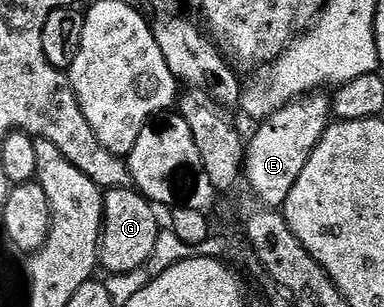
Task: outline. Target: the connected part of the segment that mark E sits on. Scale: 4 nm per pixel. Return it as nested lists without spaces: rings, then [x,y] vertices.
[[[314,92],[303,94],[293,99],[283,108],[260,123],[261,126],[248,139],[245,147],[244,173],[249,178],[249,186],[265,208],[284,207],[287,196],[291,196],[291,188],[295,188],[295,180],[299,180],[299,172],[315,152],[325,129],[331,124],[331,98],[328,93]]]

